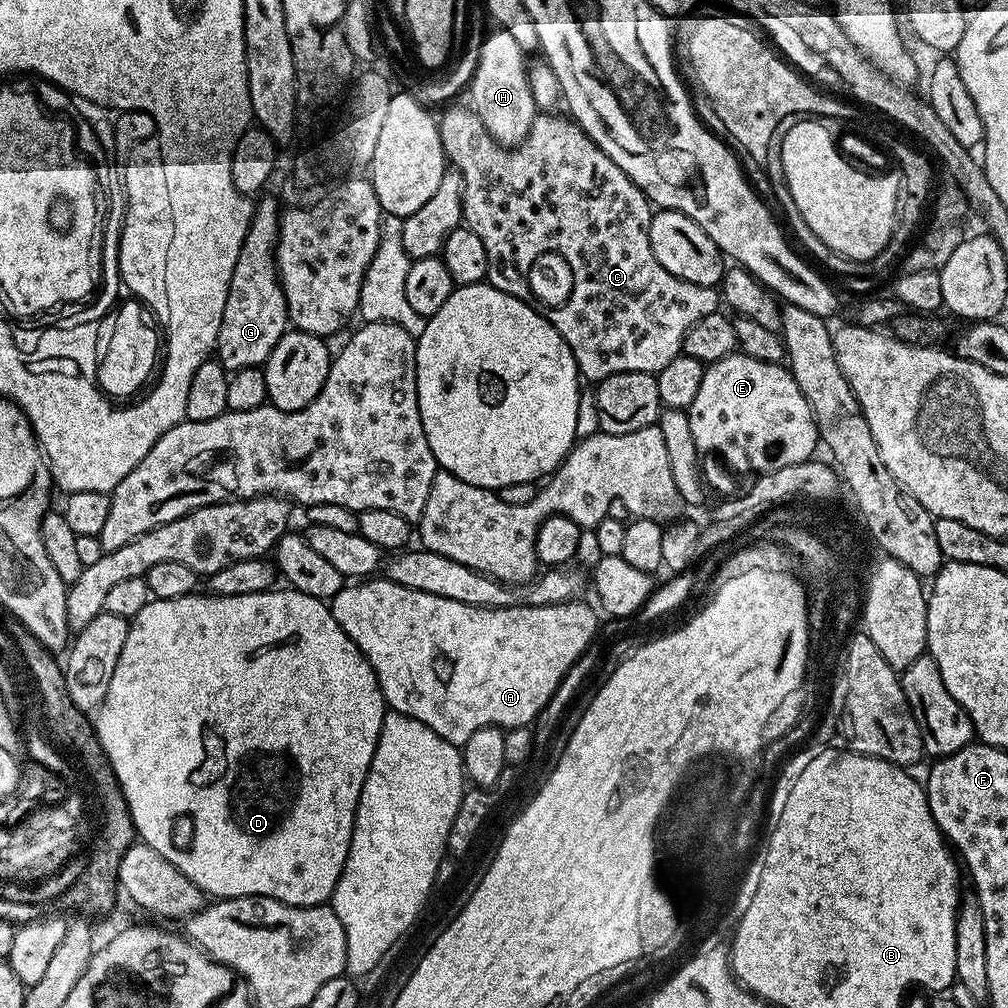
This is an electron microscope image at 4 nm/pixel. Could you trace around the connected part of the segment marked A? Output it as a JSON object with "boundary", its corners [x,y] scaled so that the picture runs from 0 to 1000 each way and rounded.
{"boundary":[[[384,573],[373,574],[346,578],[330,591],[327,602],[331,613],[367,657],[382,699],[388,705],[415,712],[431,728],[453,740],[458,740],[470,724],[482,720],[501,724],[525,721],[527,714],[539,707],[571,655],[589,639],[593,607],[586,598],[575,599],[574,594],[563,599],[516,597],[506,603],[475,603],[407,585]]]}

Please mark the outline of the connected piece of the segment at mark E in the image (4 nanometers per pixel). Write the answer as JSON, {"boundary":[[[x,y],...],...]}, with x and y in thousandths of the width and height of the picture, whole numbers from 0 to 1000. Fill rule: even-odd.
{"boundary":[[[727,351],[703,361],[698,367],[696,383],[692,383],[692,391],[681,408],[685,415],[685,428],[688,430],[688,442],[692,442],[694,449],[710,447],[721,459],[742,466],[747,464],[750,470],[776,466],[776,462],[805,456],[810,440],[812,444],[810,416],[804,407],[804,399],[800,399],[800,391],[792,387],[792,379],[788,379],[777,360],[752,359],[752,355]]]}

